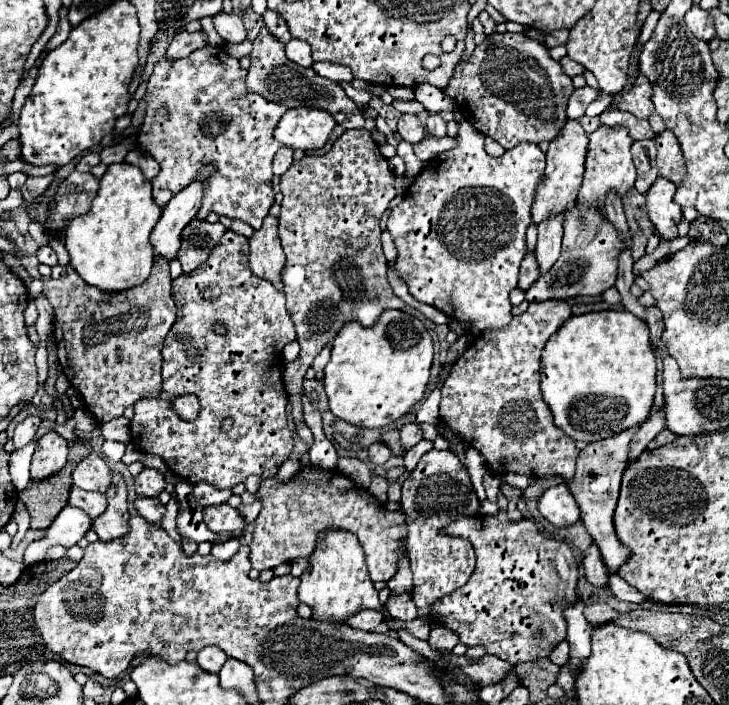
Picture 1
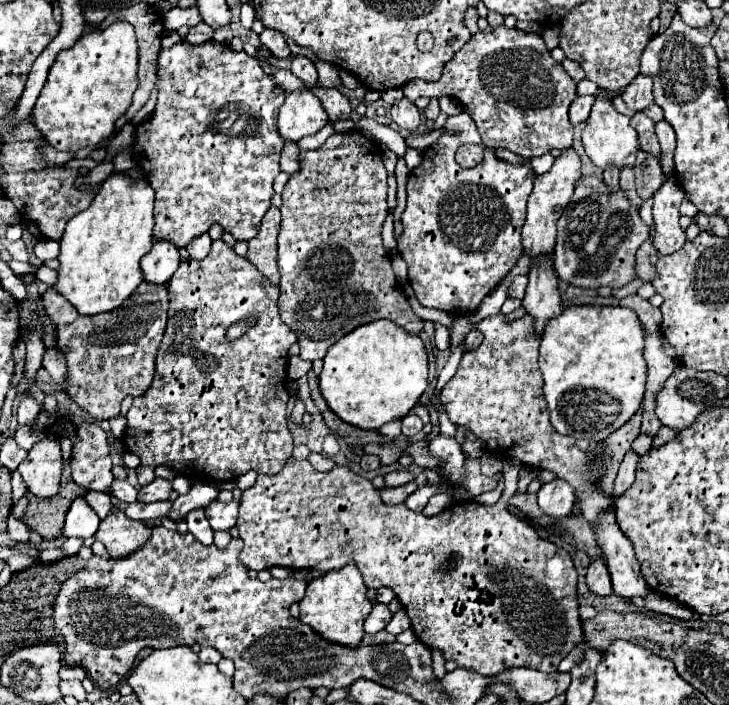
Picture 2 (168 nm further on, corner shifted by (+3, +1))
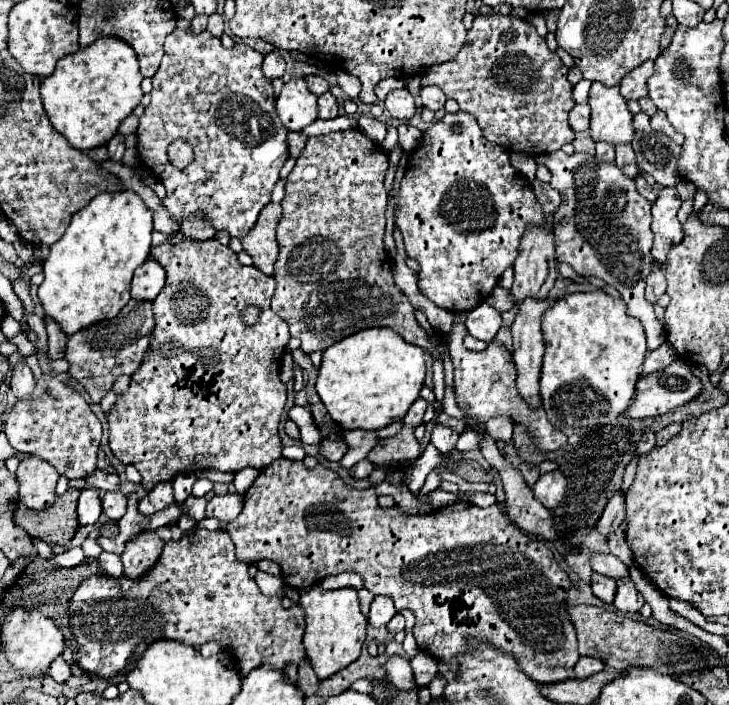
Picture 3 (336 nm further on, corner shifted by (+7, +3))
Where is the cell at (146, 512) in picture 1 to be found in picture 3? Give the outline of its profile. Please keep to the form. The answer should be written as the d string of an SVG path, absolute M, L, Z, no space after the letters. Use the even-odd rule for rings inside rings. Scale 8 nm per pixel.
M98 470L98 472L92 472L88 474L86 482L94 488L100 488L100 490L120 490L120 478L116 474L108 474L104 470Z

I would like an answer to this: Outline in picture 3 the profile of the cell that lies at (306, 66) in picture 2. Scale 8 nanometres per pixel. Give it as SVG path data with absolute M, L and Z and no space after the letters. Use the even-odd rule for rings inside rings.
M308 74L308 76L304 76L304 80L306 80L306 84L308 84L308 88L310 88L310 92L314 92L316 96L320 96L320 94L324 94L324 92L328 92L328 82L322 78L322 76L316 76L316 74Z

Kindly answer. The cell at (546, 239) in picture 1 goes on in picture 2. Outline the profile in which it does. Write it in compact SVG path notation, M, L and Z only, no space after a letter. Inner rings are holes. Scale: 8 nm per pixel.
M532 270L526 296L522 298L522 308L534 318L536 334L542 334L546 322L562 312L558 278L554 270Z

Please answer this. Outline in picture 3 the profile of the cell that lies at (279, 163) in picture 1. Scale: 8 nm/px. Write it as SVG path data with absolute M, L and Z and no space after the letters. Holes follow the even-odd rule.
M288 132L288 150L292 158L298 158L306 146L306 136L302 132Z

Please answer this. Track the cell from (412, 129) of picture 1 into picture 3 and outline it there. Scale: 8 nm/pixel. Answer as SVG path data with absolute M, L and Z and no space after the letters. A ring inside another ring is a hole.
M406 88L388 92L388 96L384 100L384 106L386 106L386 110L390 112L392 118L398 118L402 122L408 122L416 114L414 98L412 98L412 94Z

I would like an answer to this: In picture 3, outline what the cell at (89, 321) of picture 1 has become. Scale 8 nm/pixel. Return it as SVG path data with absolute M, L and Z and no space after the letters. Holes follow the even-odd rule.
M130 300L116 318L102 320L98 324L92 324L80 332L74 332L68 336L66 354L64 358L70 364L68 376L74 378L92 398L94 404L100 404L100 400L106 396L106 392L112 390L114 382L122 376L132 376L138 372L144 354L150 344L152 328L154 328L154 312L150 300Z

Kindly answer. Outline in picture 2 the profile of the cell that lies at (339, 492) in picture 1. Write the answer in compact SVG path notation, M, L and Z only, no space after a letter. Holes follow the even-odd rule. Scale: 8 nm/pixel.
M290 458L278 474L274 474L274 476L258 474L256 484L242 494L240 516L238 516L238 524L236 524L238 536L244 540L244 548L240 552L240 562L246 568L256 570L256 572L272 568L272 566L284 566L284 568L290 568L290 570L310 570L310 568L314 568L314 570L330 572L330 570L340 570L346 564L354 562L358 566L358 570L362 572L364 584L368 588L378 590L378 588L386 586L398 596L404 610L408 610L408 616L412 620L412 630L418 636L418 640L424 642L432 650L440 650L446 660L454 660L460 668L472 670L472 672L482 674L482 676L498 674L498 672L508 670L508 668L534 668L534 670L540 670L540 672L554 674L554 672L558 672L558 664L564 660L564 656L584 640L582 620L580 620L580 614L578 614L578 600L576 600L578 574L576 574L574 562L572 562L572 558L568 556L566 550L562 550L556 544L540 538L538 532L526 520L514 516L508 510L508 500L517 491L518 475L521 468L522 463L517 458L503 459L502 474L505 479L505 488L504 494L500 496L500 500L496 504L484 506L484 504L478 504L478 502L460 502L460 504L456 504L456 510L446 508L444 512L428 518L424 514L412 512L404 504L400 504L400 506L384 504L380 500L380 492L372 486L372 482L354 474L348 466L336 464L330 472L316 472L308 460Z

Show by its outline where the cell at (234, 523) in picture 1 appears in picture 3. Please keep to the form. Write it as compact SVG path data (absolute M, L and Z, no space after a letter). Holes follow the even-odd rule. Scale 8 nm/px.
M226 494L226 496L214 496L206 506L208 518L218 518L222 524L232 522L242 510L242 496L240 494Z

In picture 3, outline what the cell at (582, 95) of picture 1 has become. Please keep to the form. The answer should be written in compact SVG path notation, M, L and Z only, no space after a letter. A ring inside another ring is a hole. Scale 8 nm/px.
M576 104L570 112L570 128L574 132L588 130L590 124L590 106L588 104Z

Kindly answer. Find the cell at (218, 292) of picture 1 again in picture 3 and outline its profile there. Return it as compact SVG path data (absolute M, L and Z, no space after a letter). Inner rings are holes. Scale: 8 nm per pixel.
M174 238L168 240L160 246L152 246L152 258L156 258L164 270L166 270L166 286L162 288L162 292L156 296L154 300L154 316L156 316L156 328L152 332L150 338L150 348L144 356L144 362L140 366L140 370L136 372L136 376L132 376L130 388L126 394L120 394L116 400L116 406L106 414L108 424L112 424L110 428L110 448L114 452L114 456L124 462L124 464L134 464L142 476L142 486L144 490L152 490L152 486L156 486L158 482L164 480L172 480L176 474L184 472L184 474L198 474L204 470L222 470L222 472L238 472L246 466L252 468L268 468L268 464L272 464L274 460L278 460L282 456L282 440L278 436L278 424L280 424L280 416L282 416L282 408L286 404L286 386L280 382L278 374L280 374L280 364L282 364L282 356L284 350L288 346L290 340L290 332L288 332L288 324L276 316L270 310L270 298L274 294L276 282L272 276L262 274L258 268L254 266L242 266L236 258L236 254L220 244L218 240L206 240L206 242L196 242L196 240L188 240L188 238ZM256 304L262 308L260 320L254 326L246 326L240 320L240 312L250 306Z

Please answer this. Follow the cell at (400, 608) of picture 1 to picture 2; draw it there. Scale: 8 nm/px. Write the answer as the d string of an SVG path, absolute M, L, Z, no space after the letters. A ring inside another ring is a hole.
M398 610L398 612L392 616L390 624L386 626L386 630L388 630L390 634L394 634L394 636L398 636L400 632L404 632L404 630L408 630L408 628L410 628L410 618L408 618L408 614L406 614L404 610Z

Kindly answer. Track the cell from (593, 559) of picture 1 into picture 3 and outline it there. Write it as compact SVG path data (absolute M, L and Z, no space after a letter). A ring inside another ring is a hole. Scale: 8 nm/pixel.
M592 574L592 592L594 596L598 596L604 602L612 602L614 594L616 594L616 582L608 576L600 576L600 574Z

